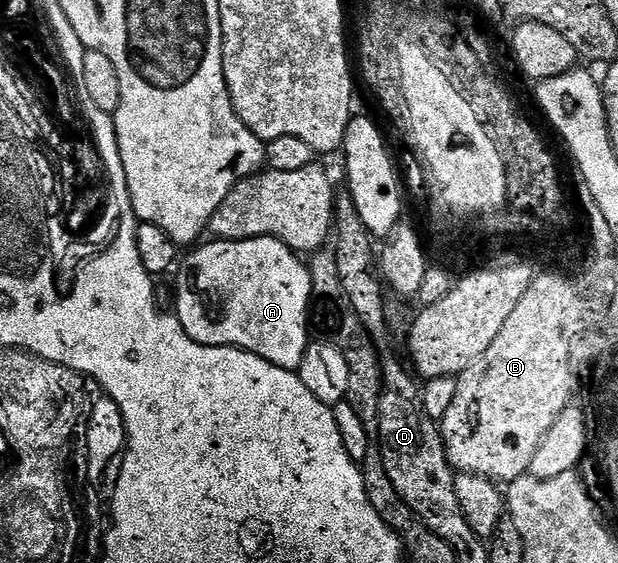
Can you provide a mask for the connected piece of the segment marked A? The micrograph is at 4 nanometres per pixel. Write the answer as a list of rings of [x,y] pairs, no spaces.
[[[247,238],[246,240],[234,240],[233,242],[225,242],[223,240],[211,241],[206,243],[205,246],[197,245],[195,247],[197,250],[185,262],[183,259],[178,266],[180,275],[176,278],[176,307],[174,307],[174,313],[176,319],[182,324],[184,331],[195,342],[203,346],[233,346],[239,350],[262,356],[262,360],[266,360],[278,368],[299,371],[302,364],[302,356],[306,356],[306,348],[310,341],[310,335],[308,335],[308,330],[310,331],[310,307],[314,302],[312,277],[308,271],[308,266],[305,263],[300,263],[302,261],[301,255],[297,251],[291,250],[286,243],[278,238]]]

